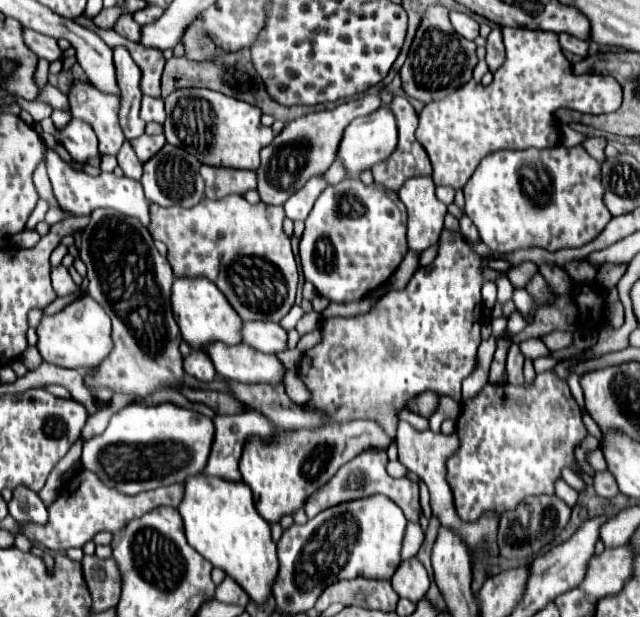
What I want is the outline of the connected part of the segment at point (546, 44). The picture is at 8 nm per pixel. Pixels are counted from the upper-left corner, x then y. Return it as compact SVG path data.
M504 27L504 45L506 45L506 63L494 73L494 81L490 85L476 85L468 81L462 89L454 91L442 101L428 103L420 113L420 125L416 131L416 139L426 149L434 173L432 179L436 185L452 185L460 189L466 185L470 175L476 171L478 163L492 151L500 149L526 149L526 147L554 147L560 141L560 127L554 119L556 109L568 107L580 113L612 113L622 103L622 87L610 75L574 75L568 59L562 55L558 45L558 35L548 31L530 31L530 29L512 29Z

